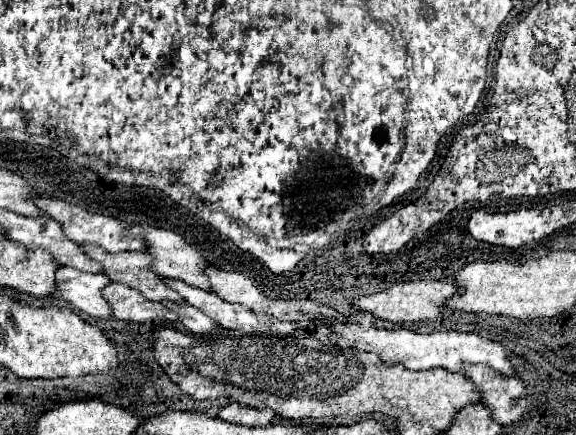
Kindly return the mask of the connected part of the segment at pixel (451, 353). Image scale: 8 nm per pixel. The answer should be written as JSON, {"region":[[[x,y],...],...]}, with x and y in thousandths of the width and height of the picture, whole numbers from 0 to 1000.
{"region":[[[575,743],[578,761],[595,770],[613,800],[623,807],[641,807],[658,816],[668,834],[700,834],[710,848],[748,848],[748,844],[769,844],[786,857],[804,853],[804,839],[849,839],[859,853],[880,862],[880,867],[898,867],[901,857],[891,853],[887,825],[873,789],[839,779],[835,770],[825,766],[797,766],[797,761],[769,761],[769,766],[720,766],[712,756],[672,759],[642,754],[634,756],[623,743]]]}

